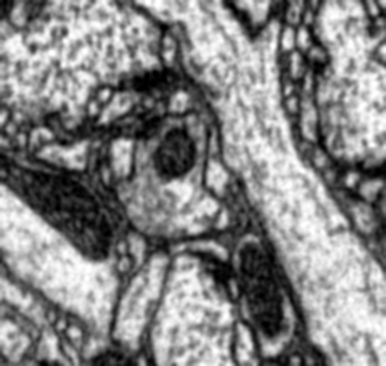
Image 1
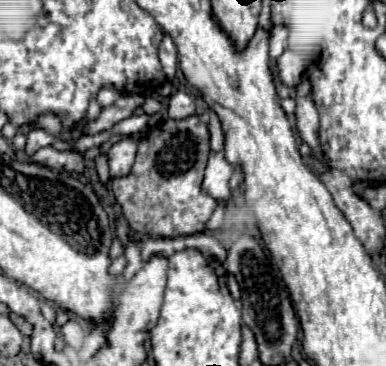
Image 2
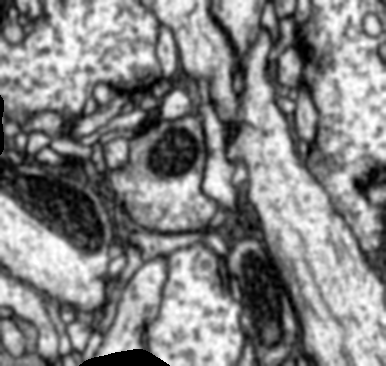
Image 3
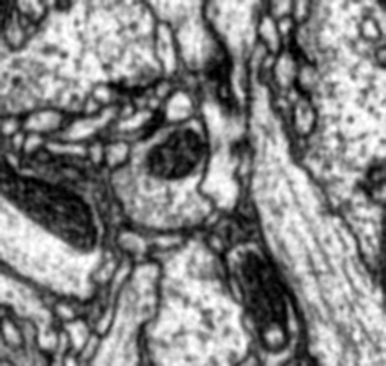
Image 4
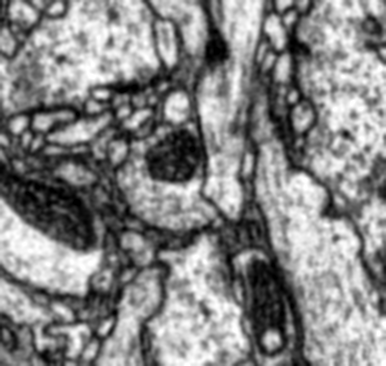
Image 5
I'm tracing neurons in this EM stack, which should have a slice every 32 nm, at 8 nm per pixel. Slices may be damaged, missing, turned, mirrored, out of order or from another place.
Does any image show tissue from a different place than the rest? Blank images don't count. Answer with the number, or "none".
none

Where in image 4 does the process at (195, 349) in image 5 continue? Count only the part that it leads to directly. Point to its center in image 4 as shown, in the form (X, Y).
(200, 336)

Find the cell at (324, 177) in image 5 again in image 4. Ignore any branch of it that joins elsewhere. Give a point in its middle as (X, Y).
(363, 127)

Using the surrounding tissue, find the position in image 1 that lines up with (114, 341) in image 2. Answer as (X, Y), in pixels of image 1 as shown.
(112, 341)

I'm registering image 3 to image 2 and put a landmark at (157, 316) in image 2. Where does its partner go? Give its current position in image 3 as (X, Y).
(156, 312)

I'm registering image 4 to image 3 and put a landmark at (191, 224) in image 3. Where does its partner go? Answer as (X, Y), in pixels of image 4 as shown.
(187, 222)

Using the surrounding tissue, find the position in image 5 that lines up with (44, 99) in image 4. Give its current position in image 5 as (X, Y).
(46, 101)

